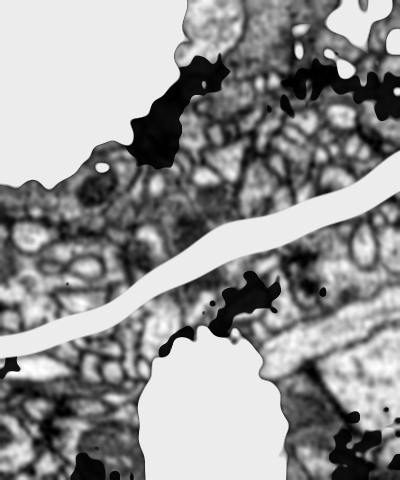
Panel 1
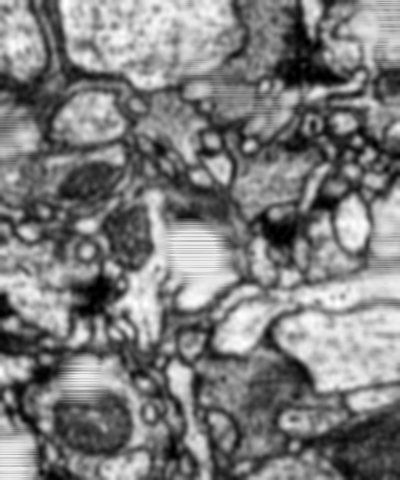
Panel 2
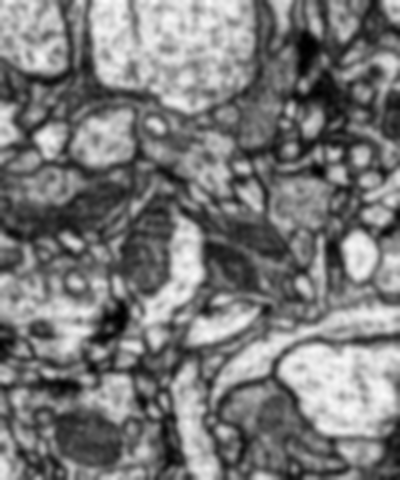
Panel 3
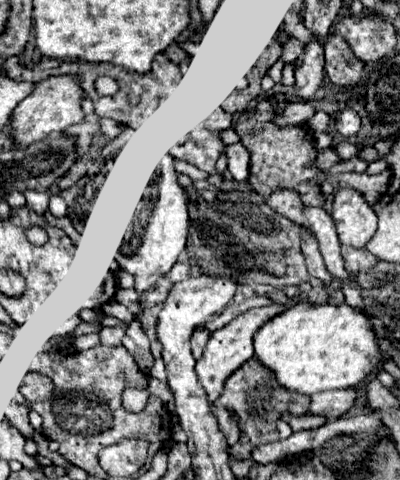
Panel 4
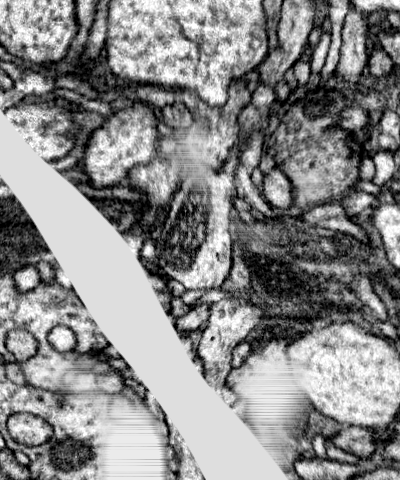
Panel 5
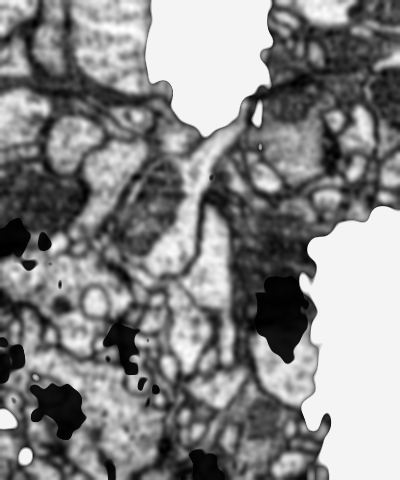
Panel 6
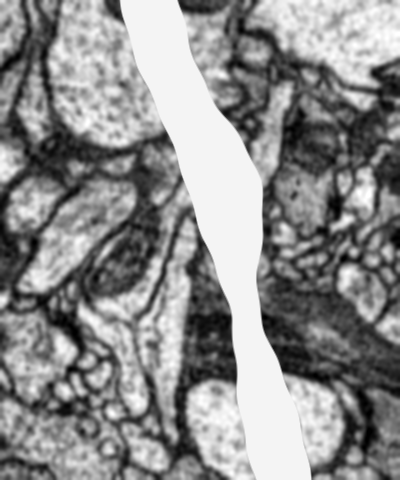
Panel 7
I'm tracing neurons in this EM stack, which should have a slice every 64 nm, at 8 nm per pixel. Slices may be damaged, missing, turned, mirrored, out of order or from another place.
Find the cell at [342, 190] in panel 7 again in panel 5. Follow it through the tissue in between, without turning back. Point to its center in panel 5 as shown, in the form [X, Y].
[354, 118]

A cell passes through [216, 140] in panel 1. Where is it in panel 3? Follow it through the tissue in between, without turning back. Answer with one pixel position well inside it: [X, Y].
[243, 167]

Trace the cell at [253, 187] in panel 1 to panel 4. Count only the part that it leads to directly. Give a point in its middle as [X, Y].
[283, 156]

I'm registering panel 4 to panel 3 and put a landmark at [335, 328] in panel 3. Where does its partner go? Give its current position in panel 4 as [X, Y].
[325, 291]

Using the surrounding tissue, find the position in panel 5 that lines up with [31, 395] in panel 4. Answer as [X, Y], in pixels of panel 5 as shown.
[22, 437]

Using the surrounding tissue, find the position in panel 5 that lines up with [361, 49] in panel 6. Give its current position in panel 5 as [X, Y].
[399, 47]

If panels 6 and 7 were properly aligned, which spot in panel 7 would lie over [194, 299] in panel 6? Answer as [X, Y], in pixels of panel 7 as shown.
[140, 352]

